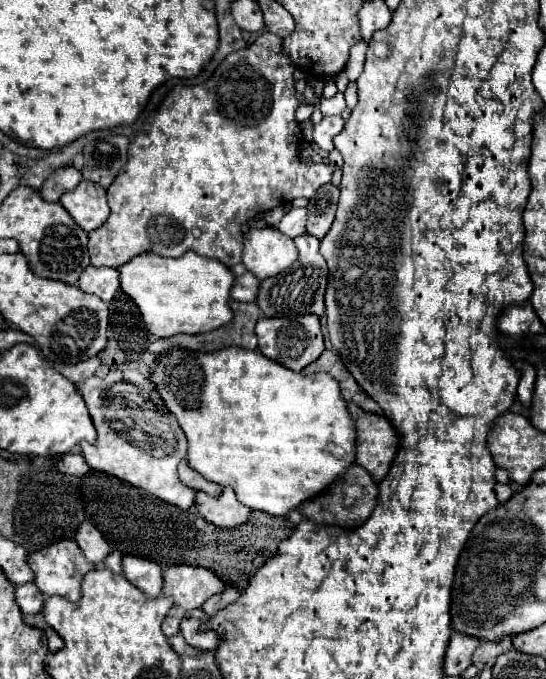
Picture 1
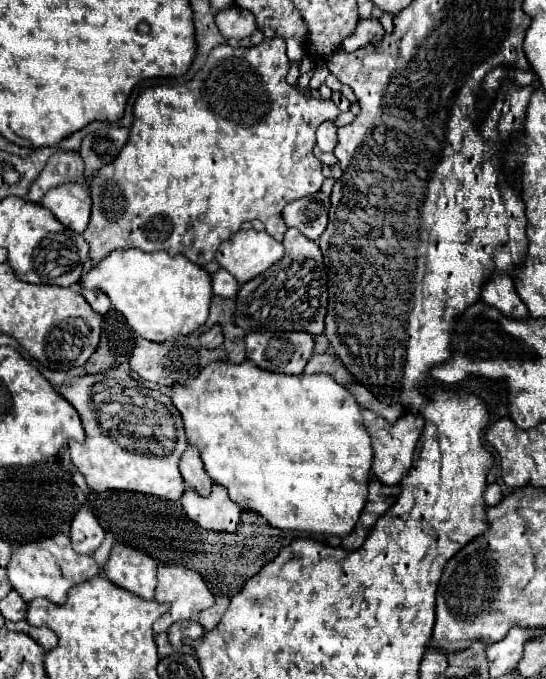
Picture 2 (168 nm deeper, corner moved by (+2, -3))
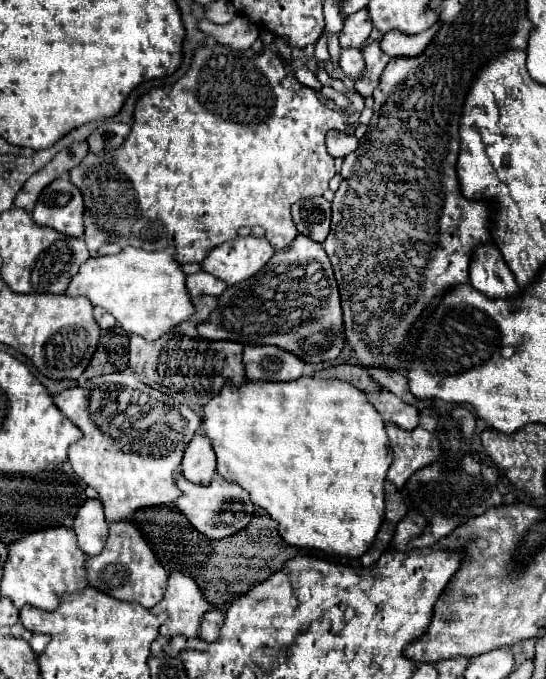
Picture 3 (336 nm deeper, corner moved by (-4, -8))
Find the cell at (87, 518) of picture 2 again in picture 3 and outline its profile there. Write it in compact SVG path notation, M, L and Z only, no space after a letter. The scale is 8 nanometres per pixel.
M86 500L80 506L74 518L74 532L78 536L78 546L86 556L96 556L102 552L108 538L108 526L100 500Z

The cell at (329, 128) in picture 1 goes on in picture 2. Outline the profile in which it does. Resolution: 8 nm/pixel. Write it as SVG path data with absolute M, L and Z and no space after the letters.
M332 121L322 123L316 131L316 145L322 151L334 151L336 141L338 141L337 130Z

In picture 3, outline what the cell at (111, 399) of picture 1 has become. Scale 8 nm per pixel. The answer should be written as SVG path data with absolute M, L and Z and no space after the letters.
M128 372L106 374L104 378L88 380L82 386L70 386L62 390L54 398L54 402L58 404L62 414L68 416L84 434L82 440L68 448L68 460L72 464L72 470L100 494L108 526L131 516L140 508L169 506L180 498L182 492L176 486L176 474L180 470L182 454L188 442L200 430L202 414L190 410L186 404L180 404L170 394L146 386Z

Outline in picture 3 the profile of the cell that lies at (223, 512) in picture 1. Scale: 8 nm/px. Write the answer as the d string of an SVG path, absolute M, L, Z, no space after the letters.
M178 474L176 484L182 490L182 498L178 498L178 502L176 502L178 510L190 520L190 524L198 532L206 534L212 540L222 540L226 536L236 534L238 530L242 530L250 522L250 518L254 514L254 504L250 502L246 490L242 490L238 484L226 482L220 474L214 474L210 486L192 484L182 474Z

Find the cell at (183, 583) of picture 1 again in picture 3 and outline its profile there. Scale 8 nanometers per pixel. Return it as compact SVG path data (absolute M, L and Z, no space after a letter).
M180 572L170 573L164 598L152 608L154 614L168 612L168 620L160 626L160 636L166 638L178 634L188 638L198 636L200 624L208 610L210 604L202 596L194 578Z

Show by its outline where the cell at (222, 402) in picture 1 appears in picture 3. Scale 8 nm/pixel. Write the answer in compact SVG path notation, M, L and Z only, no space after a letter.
M316 378L292 382L246 380L240 386L226 382L204 406L202 432L216 452L218 474L240 484L250 494L252 504L266 510L280 524L280 536L288 544L350 558L372 546L384 520L384 480L392 450L382 416L358 388L342 380Z

